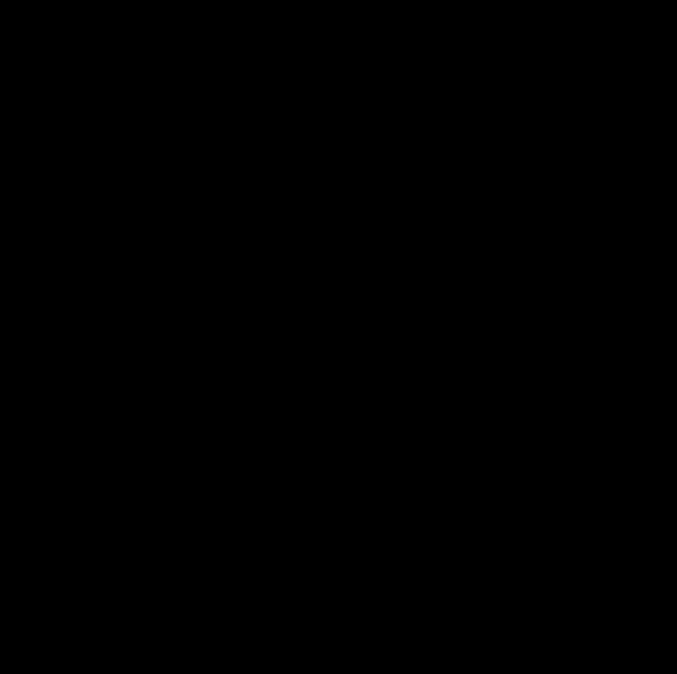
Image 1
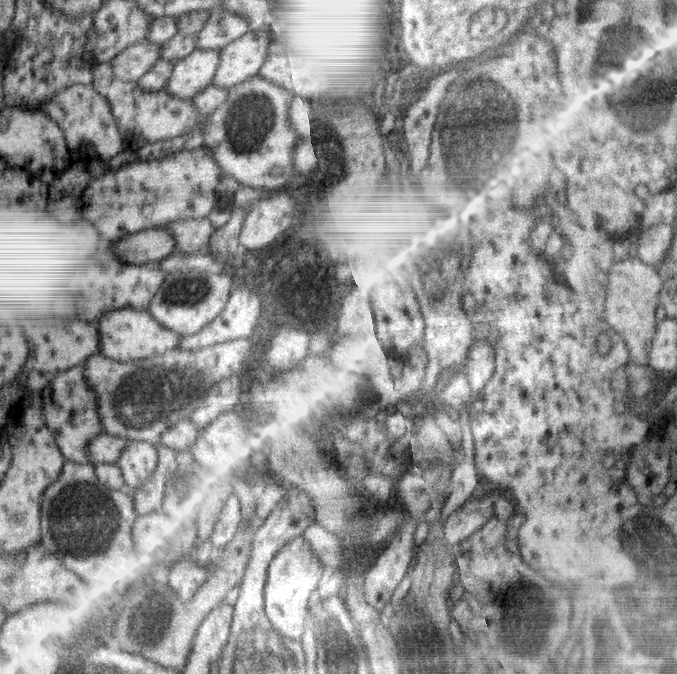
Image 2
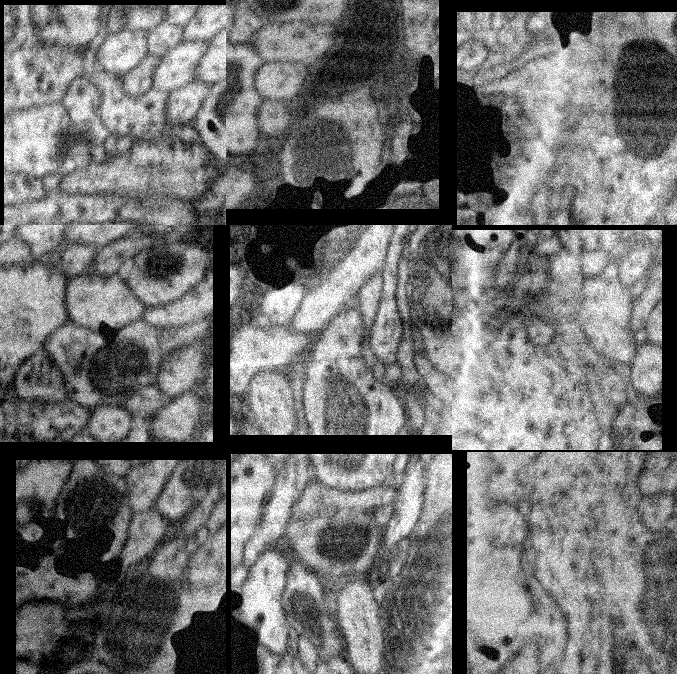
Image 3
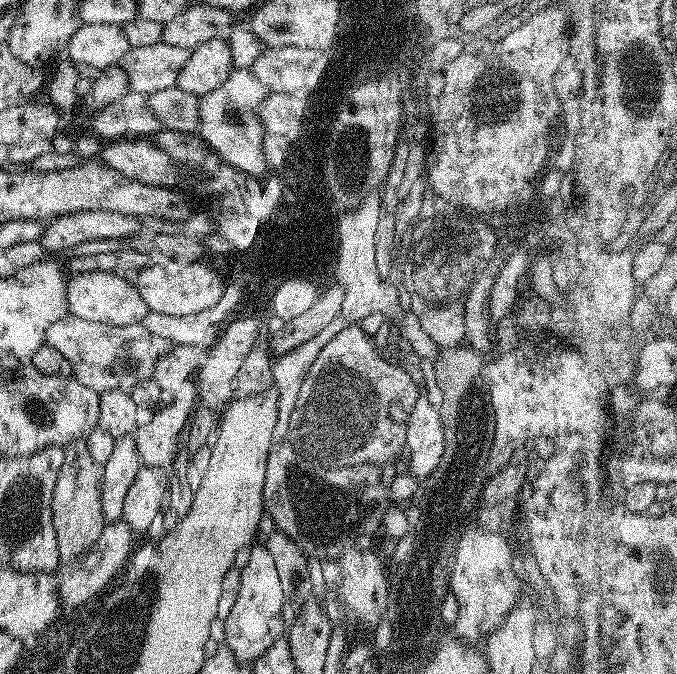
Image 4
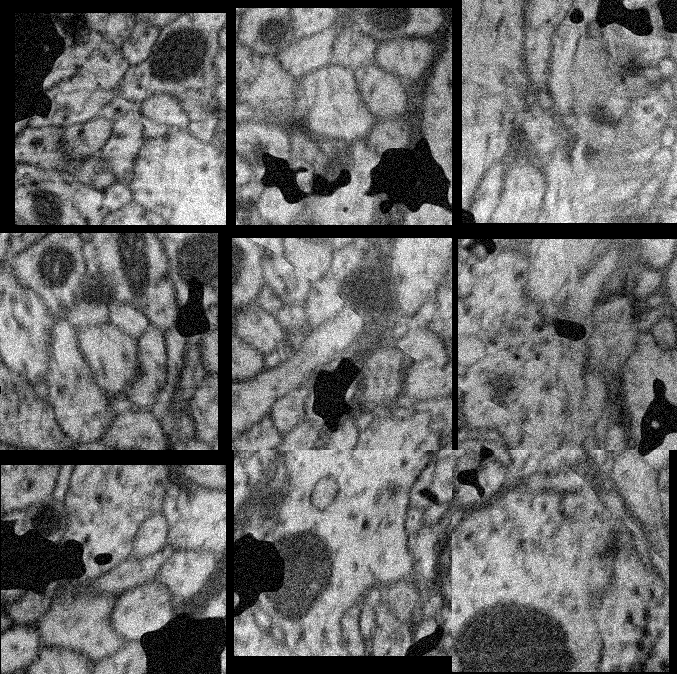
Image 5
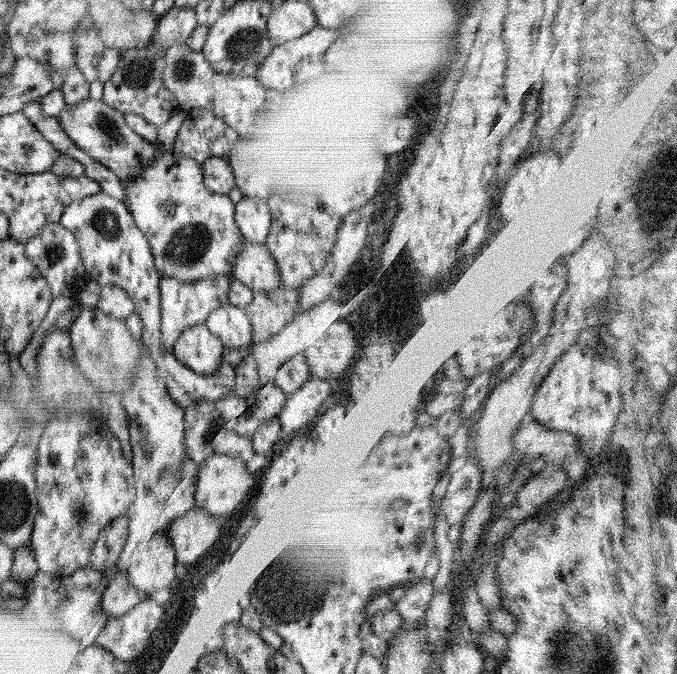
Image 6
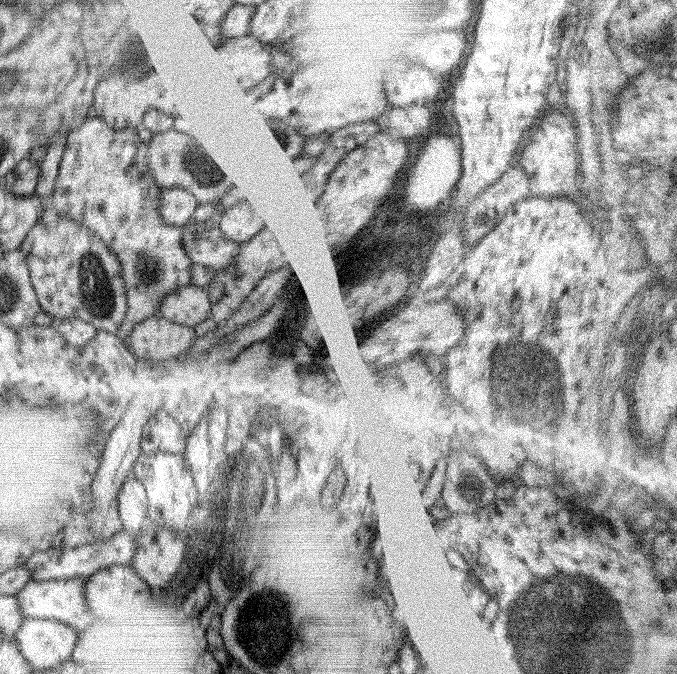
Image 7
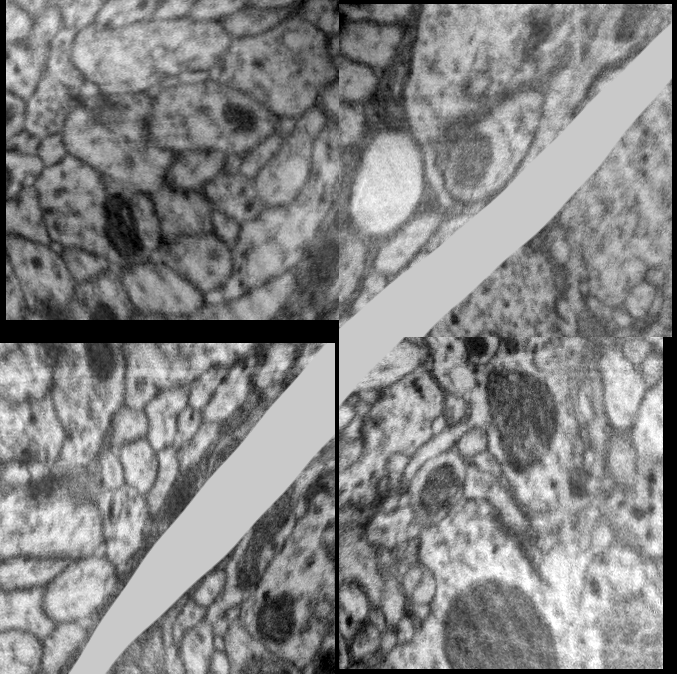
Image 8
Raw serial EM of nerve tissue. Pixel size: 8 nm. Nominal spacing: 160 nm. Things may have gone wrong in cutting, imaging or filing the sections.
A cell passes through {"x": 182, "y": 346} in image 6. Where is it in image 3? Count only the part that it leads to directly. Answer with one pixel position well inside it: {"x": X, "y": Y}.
{"x": 100, "y": 303}

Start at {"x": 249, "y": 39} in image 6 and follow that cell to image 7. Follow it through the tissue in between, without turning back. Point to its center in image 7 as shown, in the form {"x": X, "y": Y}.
{"x": 282, "y": 18}

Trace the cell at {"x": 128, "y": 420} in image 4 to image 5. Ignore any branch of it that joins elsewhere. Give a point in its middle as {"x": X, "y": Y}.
{"x": 198, "y": 518}

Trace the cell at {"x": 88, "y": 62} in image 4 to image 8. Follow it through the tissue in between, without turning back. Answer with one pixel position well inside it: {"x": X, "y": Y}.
{"x": 131, "y": 6}

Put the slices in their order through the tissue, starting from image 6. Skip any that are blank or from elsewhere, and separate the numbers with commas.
6, 5, 7, 8, 2, 3, 4

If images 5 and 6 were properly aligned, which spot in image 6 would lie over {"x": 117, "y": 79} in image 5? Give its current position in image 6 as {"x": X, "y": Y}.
{"x": 86, "y": 90}

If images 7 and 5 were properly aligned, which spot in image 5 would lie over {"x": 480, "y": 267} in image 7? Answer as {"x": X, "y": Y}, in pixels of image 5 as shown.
{"x": 434, "y": 307}

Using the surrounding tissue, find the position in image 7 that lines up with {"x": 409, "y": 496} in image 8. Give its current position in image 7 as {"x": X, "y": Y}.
{"x": 438, "y": 495}

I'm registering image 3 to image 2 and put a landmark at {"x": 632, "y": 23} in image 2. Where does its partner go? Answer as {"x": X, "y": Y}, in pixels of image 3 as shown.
{"x": 654, "y": 37}

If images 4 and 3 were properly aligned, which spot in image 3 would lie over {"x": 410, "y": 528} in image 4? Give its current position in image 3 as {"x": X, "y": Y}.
{"x": 404, "y": 553}

